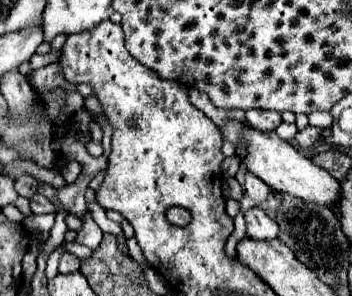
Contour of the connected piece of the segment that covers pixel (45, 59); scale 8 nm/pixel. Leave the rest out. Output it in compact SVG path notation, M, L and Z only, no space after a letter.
M50 52L48 56L40 56L40 54L34 54L32 58L30 58L30 68L32 70L38 70L38 68L42 68L42 66L46 66L46 64L52 64L52 62L56 62L60 56L58 54L54 54L54 52Z

